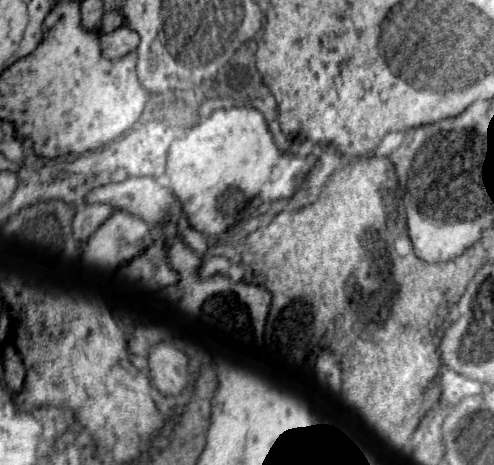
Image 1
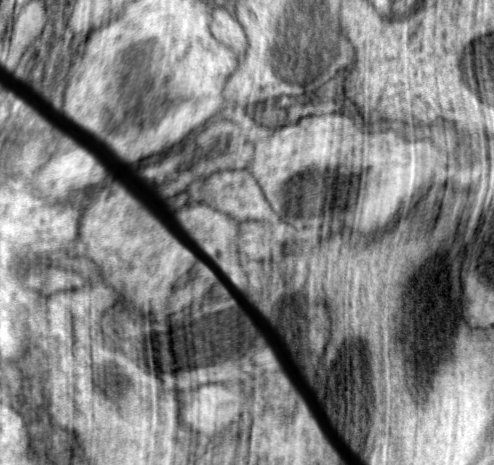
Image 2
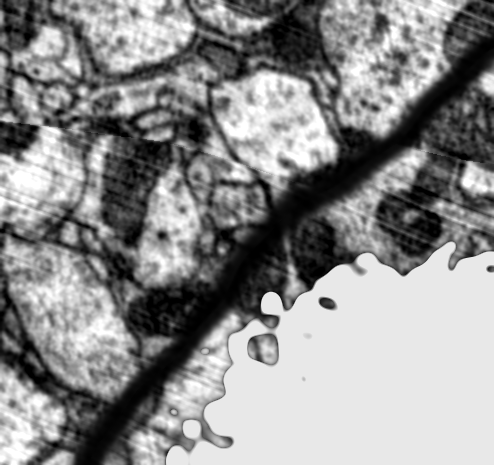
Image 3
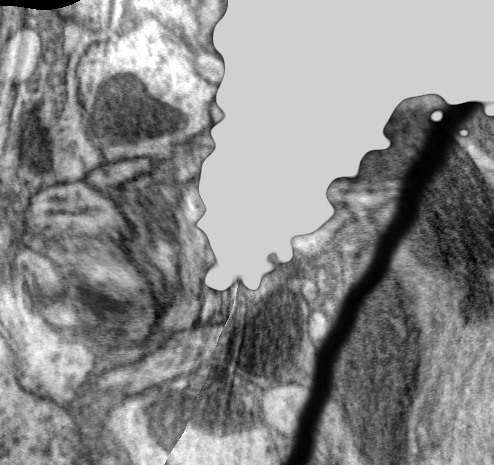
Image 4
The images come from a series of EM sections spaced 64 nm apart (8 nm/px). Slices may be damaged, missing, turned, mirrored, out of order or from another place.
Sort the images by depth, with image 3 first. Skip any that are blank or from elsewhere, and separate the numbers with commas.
3, 1, 2, 4

